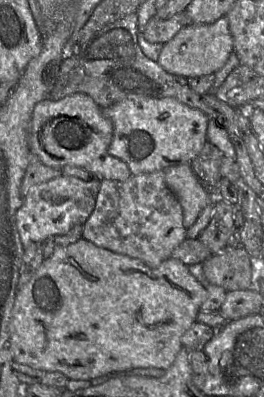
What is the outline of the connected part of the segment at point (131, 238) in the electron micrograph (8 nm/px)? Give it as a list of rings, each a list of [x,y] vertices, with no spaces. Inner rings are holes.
[[[164,170],[132,175],[126,181],[101,180],[96,205],[84,224],[82,238],[140,259],[151,268],[171,258],[173,250],[187,238],[187,229],[183,225],[183,208],[167,186]]]

